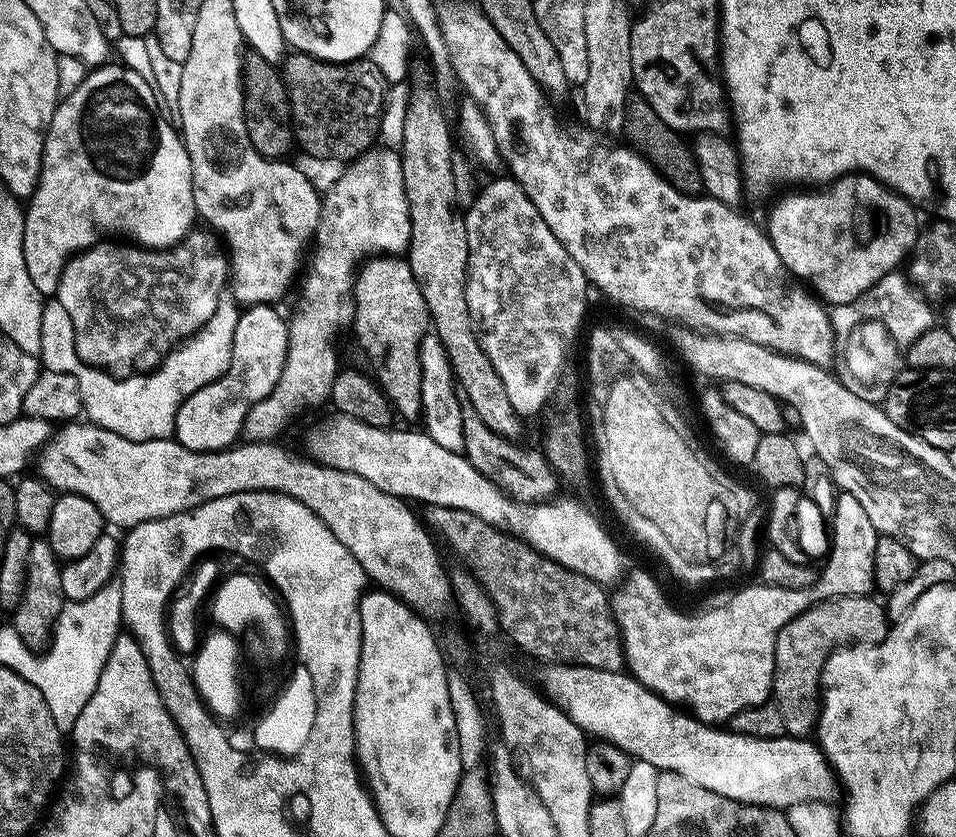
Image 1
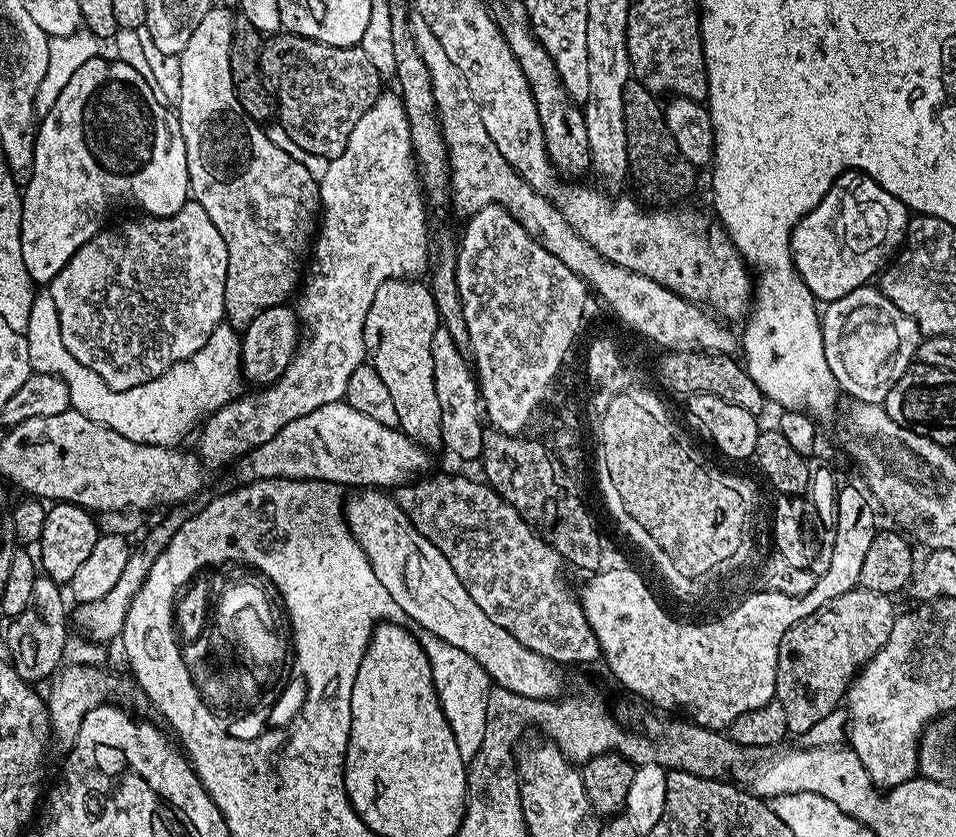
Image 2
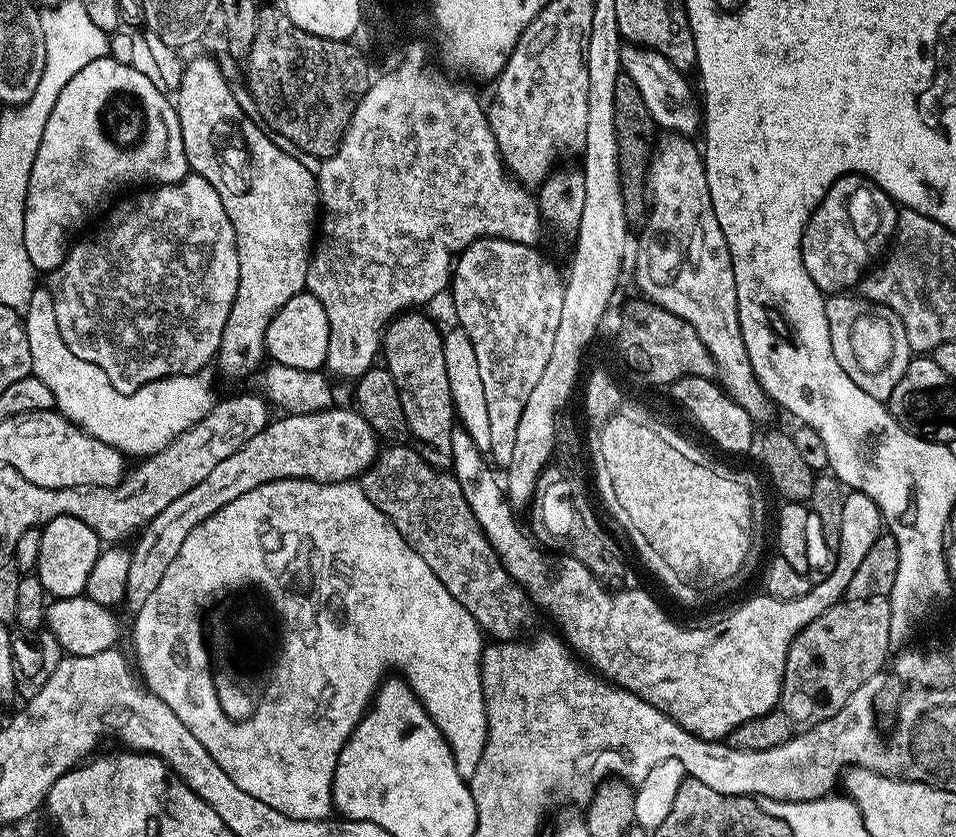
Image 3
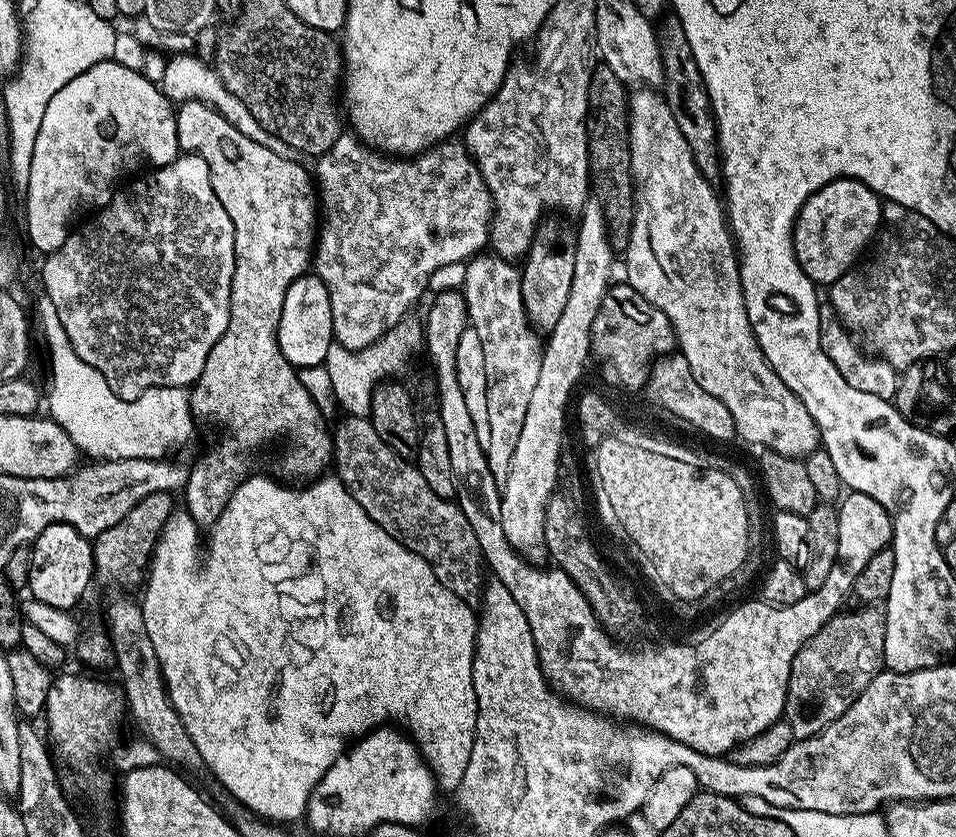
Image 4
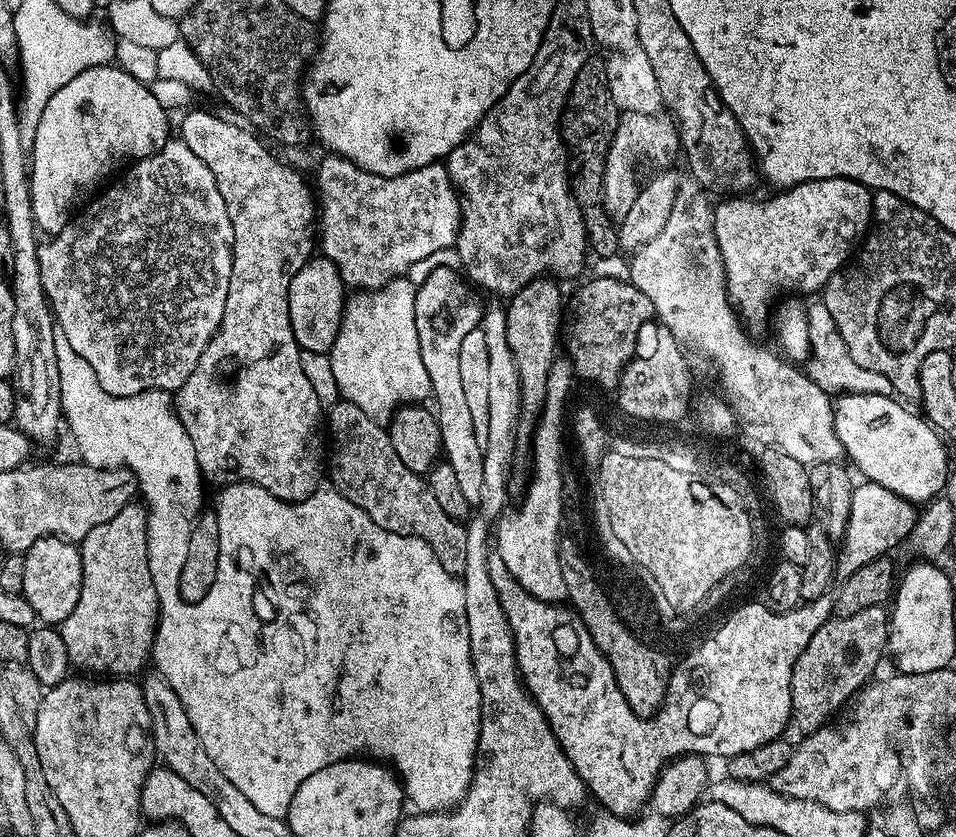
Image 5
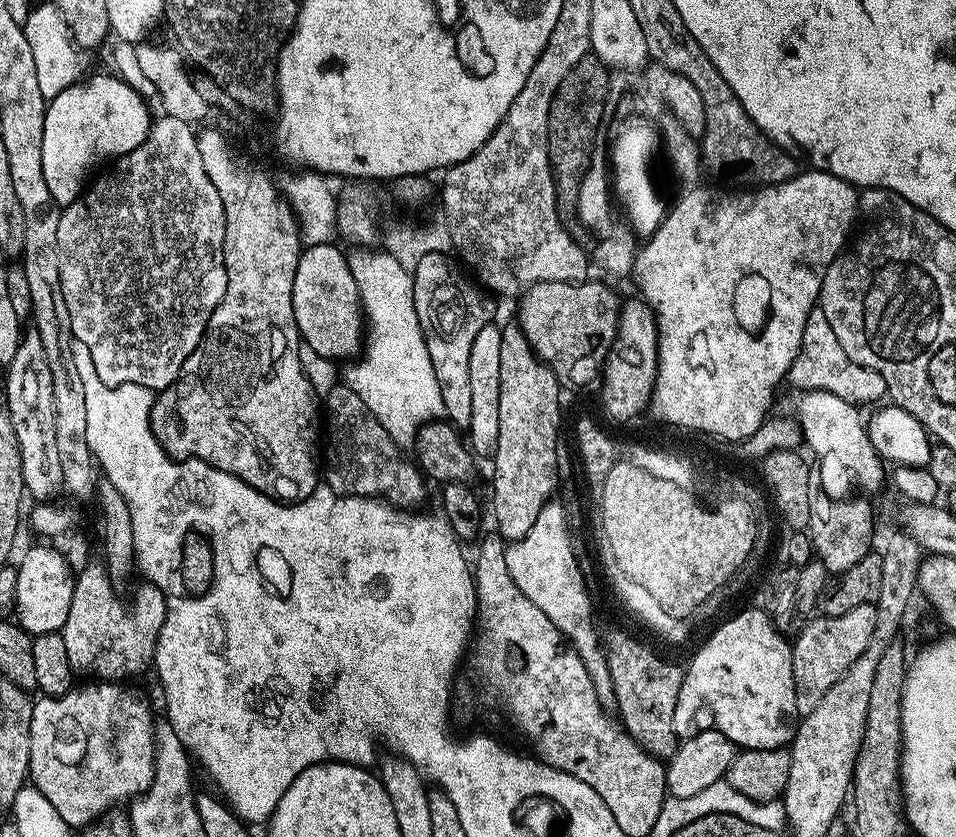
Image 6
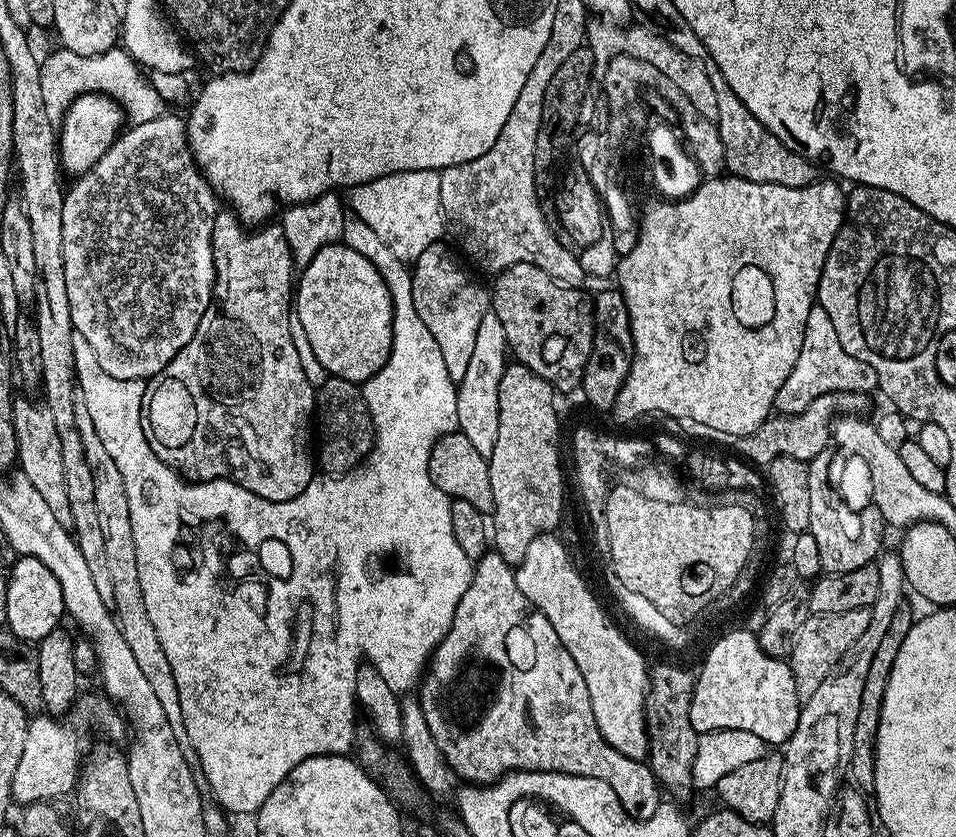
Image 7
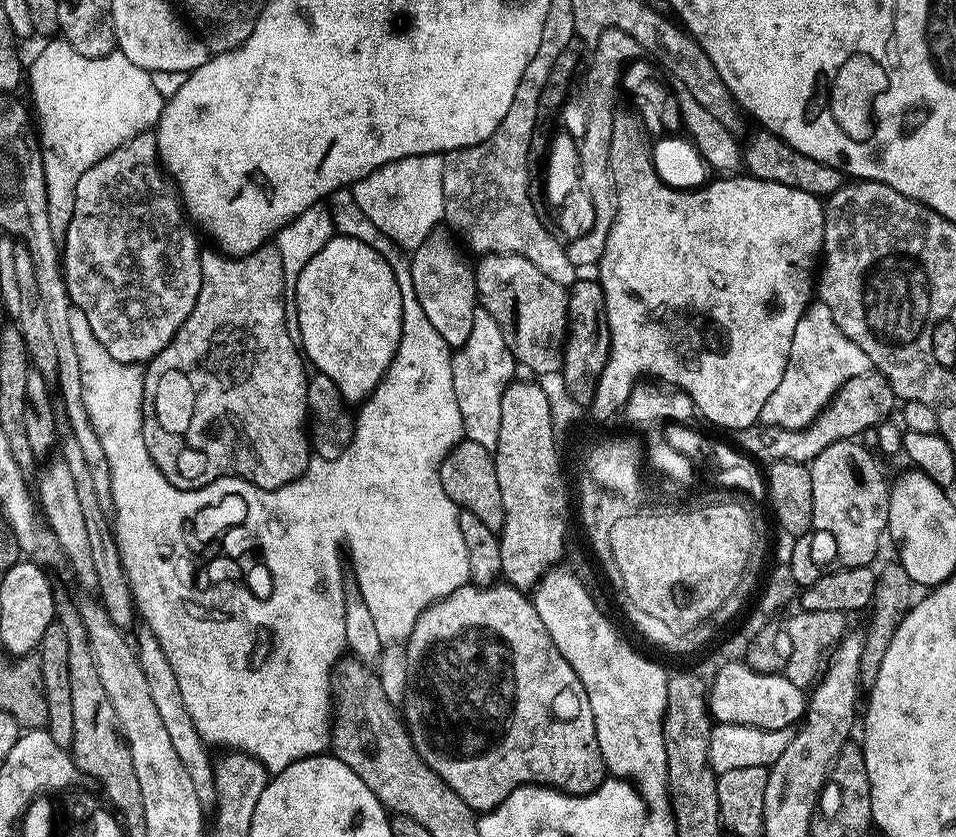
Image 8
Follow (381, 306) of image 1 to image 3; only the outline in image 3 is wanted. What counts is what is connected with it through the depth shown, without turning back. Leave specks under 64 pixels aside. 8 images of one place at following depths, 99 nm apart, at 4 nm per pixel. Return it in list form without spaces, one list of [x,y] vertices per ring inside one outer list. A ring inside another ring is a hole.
[[[409,310],[389,322],[382,333],[382,364],[398,386],[410,440],[416,452],[431,468],[448,470],[454,454],[452,431],[458,426],[456,408],[452,404],[450,378],[446,378],[442,328],[422,313]]]

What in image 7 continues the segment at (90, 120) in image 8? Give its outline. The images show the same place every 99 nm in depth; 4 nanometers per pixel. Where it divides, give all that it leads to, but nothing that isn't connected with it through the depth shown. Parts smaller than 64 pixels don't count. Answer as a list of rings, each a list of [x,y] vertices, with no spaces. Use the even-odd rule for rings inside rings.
[[[117,46],[100,55],[74,54],[63,47],[57,48],[40,66],[42,100],[46,105],[46,114],[52,123],[61,123],[69,106],[79,96],[99,92],[115,100],[125,111],[125,117],[132,124],[153,121],[165,115],[167,103],[156,92],[151,79],[143,72],[136,60],[123,47]]]

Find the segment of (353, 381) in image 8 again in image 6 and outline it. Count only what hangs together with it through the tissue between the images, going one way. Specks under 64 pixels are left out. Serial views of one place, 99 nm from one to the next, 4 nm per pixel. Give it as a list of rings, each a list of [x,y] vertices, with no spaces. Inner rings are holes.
[[[328,243],[305,247],[301,251],[298,270],[294,274],[292,301],[294,302],[294,318],[300,331],[301,341],[312,349],[318,350],[318,354],[322,354],[326,358],[344,362],[355,357],[361,351],[362,341],[366,336],[366,317],[360,303],[360,291],[354,282],[354,274],[350,272],[347,255],[343,251],[340,253],[336,247],[335,243]]]

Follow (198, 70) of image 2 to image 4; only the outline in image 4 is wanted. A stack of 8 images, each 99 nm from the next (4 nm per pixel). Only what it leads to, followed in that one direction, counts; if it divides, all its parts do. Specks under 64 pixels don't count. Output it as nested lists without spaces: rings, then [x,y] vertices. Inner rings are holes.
[[[186,101],[181,103],[175,109],[174,119],[176,121],[176,133],[180,139],[180,147],[185,153],[201,156],[206,162],[206,166],[210,170],[210,182],[214,186],[214,194],[218,194],[218,202],[222,202],[222,206],[226,209],[226,214],[230,214],[230,222],[234,222],[234,246],[236,247],[236,269],[234,270],[234,278],[232,279],[232,305],[230,306],[230,318],[226,330],[222,334],[222,338],[218,338],[218,342],[214,346],[214,350],[210,350],[210,358],[206,358],[206,366],[202,366],[202,374],[196,380],[195,384],[191,385],[188,392],[188,401],[192,407],[192,415],[197,421],[205,420],[208,424],[217,424],[220,428],[225,428],[228,431],[228,437],[221,442],[217,448],[212,448],[200,461],[197,462],[186,476],[186,483],[182,488],[184,500],[186,503],[186,511],[191,514],[193,520],[196,521],[196,527],[200,530],[211,529],[212,525],[220,519],[222,514],[222,506],[226,506],[230,502],[230,498],[236,495],[236,489],[241,487],[247,481],[250,475],[248,469],[247,452],[252,447],[260,448],[263,444],[268,444],[271,440],[276,440],[279,436],[288,436],[288,449],[284,452],[284,457],[280,460],[280,468],[288,476],[293,476],[293,481],[296,482],[311,482],[321,475],[333,463],[334,453],[332,450],[332,437],[330,428],[327,428],[325,421],[322,419],[320,411],[316,408],[316,404],[310,398],[307,385],[303,379],[298,377],[297,369],[293,368],[292,363],[288,361],[282,354],[282,350],[278,346],[278,338],[276,337],[276,327],[280,321],[282,314],[282,302],[286,298],[286,290],[299,276],[305,275],[309,271],[310,261],[314,256],[314,245],[318,239],[318,192],[314,187],[313,177],[310,175],[309,169],[302,165],[295,164],[293,161],[287,161],[286,158],[280,158],[274,154],[272,149],[268,149],[266,145],[260,145],[258,142],[251,141],[250,138],[236,130],[234,126],[227,122],[222,114],[216,112],[215,108],[209,107],[202,101]]]

